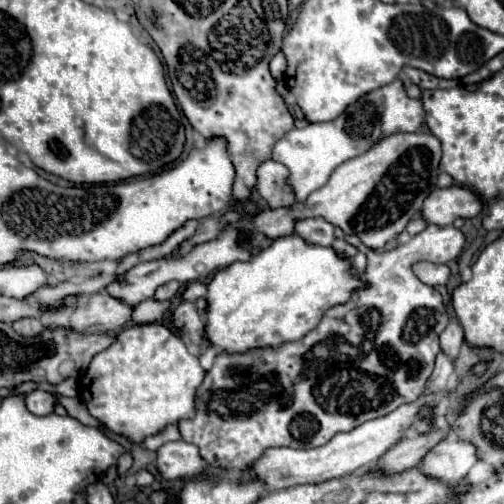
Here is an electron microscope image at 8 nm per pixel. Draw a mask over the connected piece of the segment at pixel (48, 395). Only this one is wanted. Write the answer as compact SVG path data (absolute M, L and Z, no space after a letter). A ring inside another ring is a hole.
M33 390L31 394L25 396L27 408L37 414L37 416L47 416L55 410L57 404L57 394L53 392L43 392L43 390Z

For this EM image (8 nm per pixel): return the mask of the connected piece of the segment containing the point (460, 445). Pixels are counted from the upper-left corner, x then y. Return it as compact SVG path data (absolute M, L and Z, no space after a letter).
M443 440L423 458L423 470L431 478L459 484L477 460L479 456L475 444L467 440Z

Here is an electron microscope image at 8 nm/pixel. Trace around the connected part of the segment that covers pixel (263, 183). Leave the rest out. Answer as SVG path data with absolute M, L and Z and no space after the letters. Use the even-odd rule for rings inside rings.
M265 160L259 166L255 188L257 188L259 196L271 208L281 208L281 206L291 206L293 204L293 192L287 186L287 176L289 176L287 166L279 164L275 160Z

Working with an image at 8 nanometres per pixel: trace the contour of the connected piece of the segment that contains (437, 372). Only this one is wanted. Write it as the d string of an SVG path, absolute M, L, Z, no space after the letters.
M439 352L437 364L435 364L435 370L433 370L433 376L429 378L425 390L447 390L449 378L453 376L453 370L455 370L453 360L445 352Z

